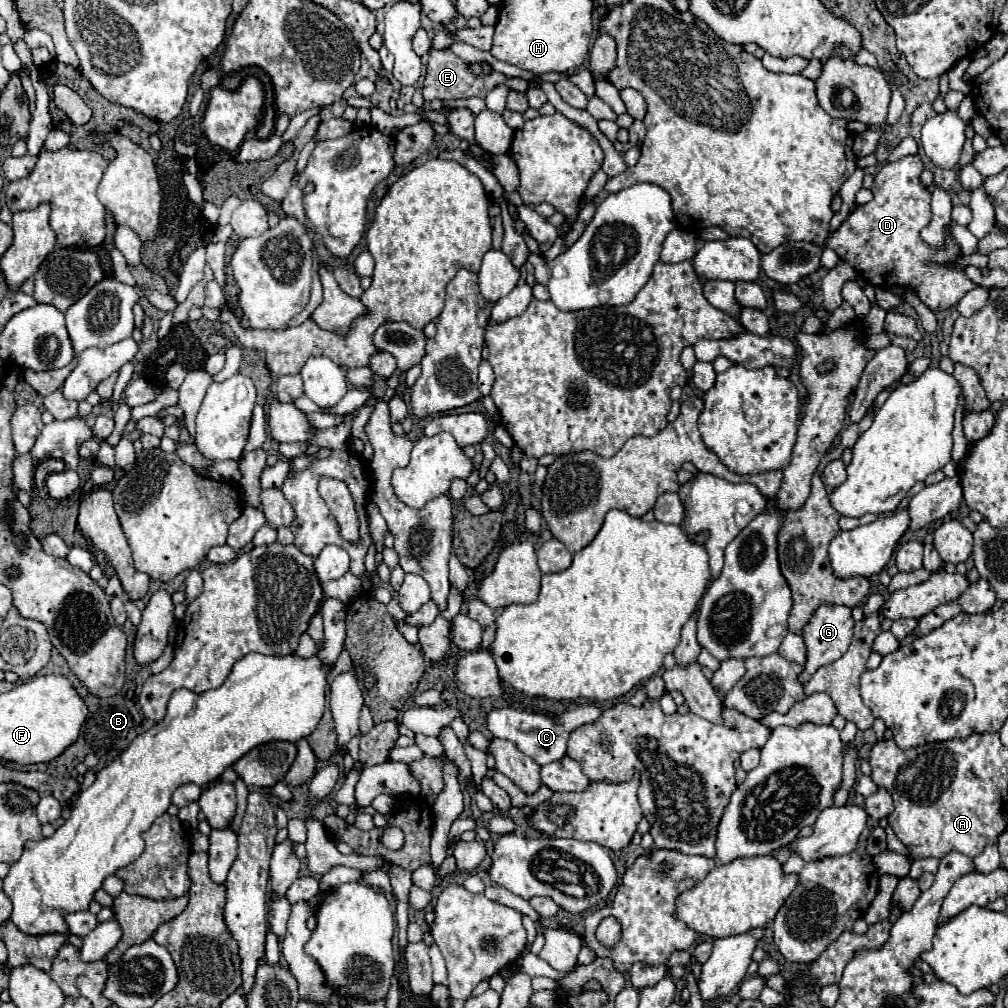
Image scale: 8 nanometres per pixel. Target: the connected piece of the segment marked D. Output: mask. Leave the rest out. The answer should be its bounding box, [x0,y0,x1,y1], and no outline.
[827,156,977,310]

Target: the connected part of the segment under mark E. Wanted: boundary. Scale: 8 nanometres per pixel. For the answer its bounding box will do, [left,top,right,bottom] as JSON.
[423,50,505,100]

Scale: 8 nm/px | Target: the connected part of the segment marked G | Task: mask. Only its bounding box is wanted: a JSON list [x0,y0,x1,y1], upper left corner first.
[801,604,853,684]

